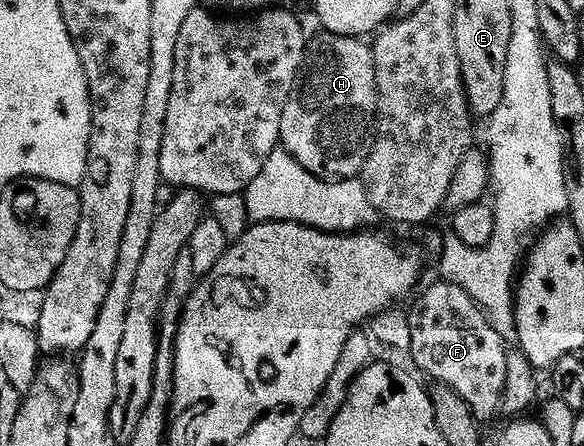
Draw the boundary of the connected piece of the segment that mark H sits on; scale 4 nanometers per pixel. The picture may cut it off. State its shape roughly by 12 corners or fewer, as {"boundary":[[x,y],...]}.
{"boundary":[[321,34],[280,143],[319,179],[354,179],[376,143],[363,38]]}

